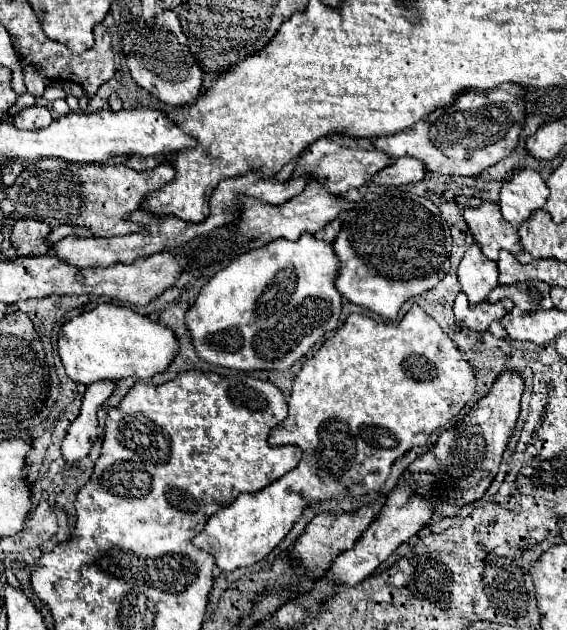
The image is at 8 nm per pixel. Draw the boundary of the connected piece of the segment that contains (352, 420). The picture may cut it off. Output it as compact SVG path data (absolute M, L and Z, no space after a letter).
M412 305L398 323L380 323L366 315L350 315L336 335L302 365L294 377L288 417L270 431L270 445L298 445L302 449L298 467L262 491L238 495L230 505L218 509L194 537L194 545L214 555L220 571L234 571L262 561L288 535L308 505L334 497L378 493L394 461L414 445L426 445L432 431L458 415L472 399L474 385L472 367L460 357L460 351L440 325L418 305Z

